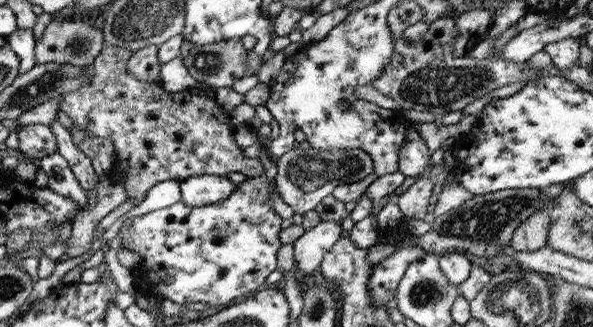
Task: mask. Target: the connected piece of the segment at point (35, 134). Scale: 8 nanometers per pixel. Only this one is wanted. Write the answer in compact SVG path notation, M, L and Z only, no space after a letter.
M45 124L21 125L18 132L19 150L31 159L40 161L57 150L57 141L51 127Z

